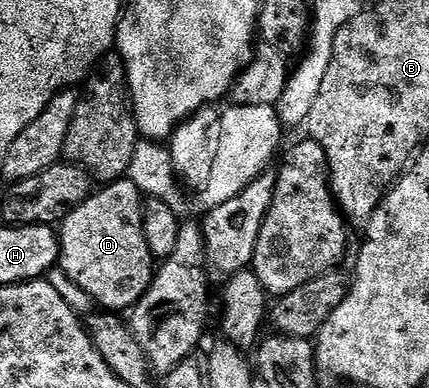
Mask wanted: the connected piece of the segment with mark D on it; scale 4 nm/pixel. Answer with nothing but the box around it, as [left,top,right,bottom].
[59,178,155,314]

